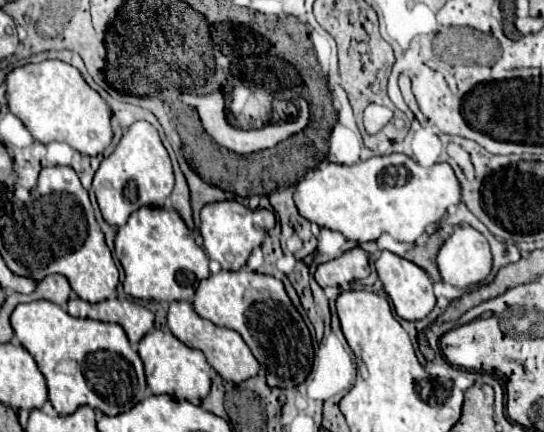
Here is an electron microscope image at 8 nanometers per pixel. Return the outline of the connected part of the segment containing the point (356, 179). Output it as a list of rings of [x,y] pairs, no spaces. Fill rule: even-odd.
[[[391,153],[349,167],[329,163],[313,169],[297,183],[293,199],[301,217],[319,227],[339,231],[349,241],[367,243],[377,241],[381,233],[389,233],[401,243],[415,243],[429,223],[437,223],[449,205],[461,201],[461,189],[447,163],[423,169],[407,155]]]

